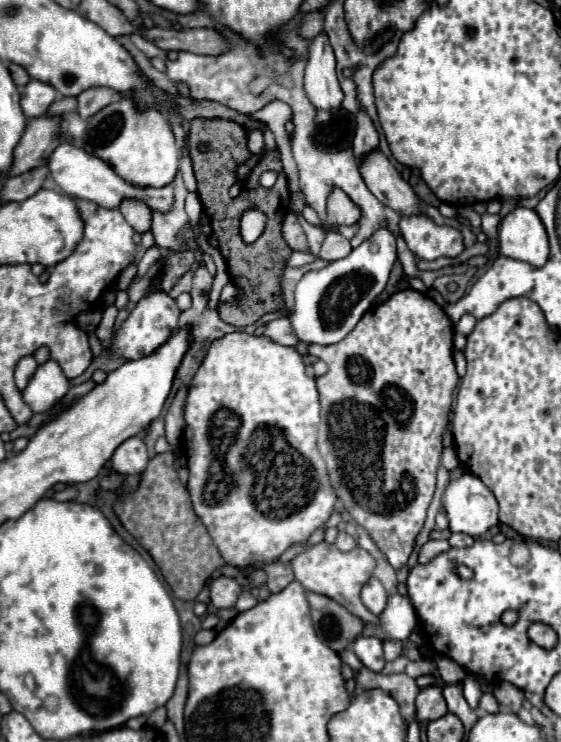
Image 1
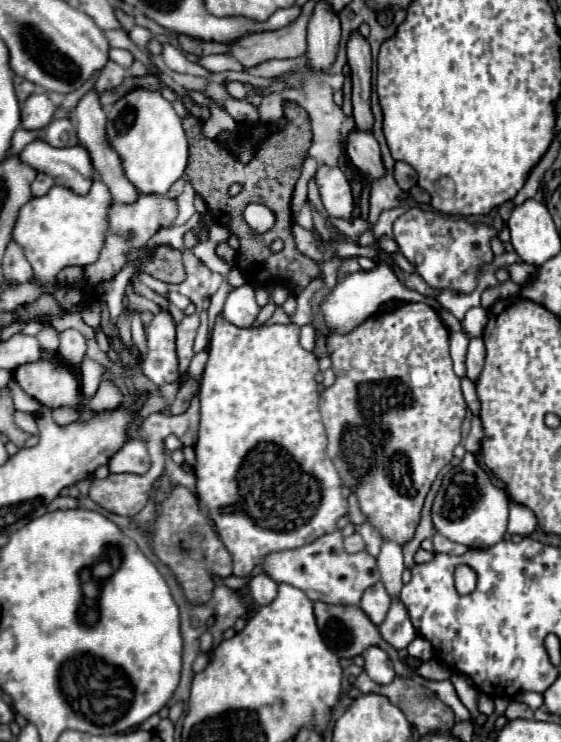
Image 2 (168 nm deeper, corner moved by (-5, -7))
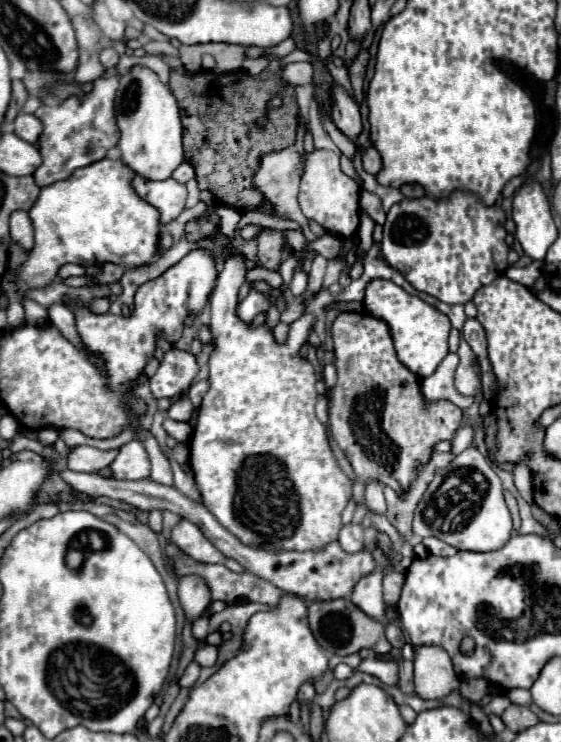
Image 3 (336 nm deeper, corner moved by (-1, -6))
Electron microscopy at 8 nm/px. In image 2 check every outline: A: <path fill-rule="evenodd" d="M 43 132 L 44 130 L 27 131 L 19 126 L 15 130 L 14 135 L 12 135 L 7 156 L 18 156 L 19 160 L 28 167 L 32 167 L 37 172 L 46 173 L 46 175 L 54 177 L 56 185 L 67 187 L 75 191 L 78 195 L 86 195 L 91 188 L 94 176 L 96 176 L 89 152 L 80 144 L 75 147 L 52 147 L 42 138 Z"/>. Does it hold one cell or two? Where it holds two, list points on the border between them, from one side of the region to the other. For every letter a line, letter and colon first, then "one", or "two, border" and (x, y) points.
A: two, border (42, 138), (31, 140), (18, 155)

